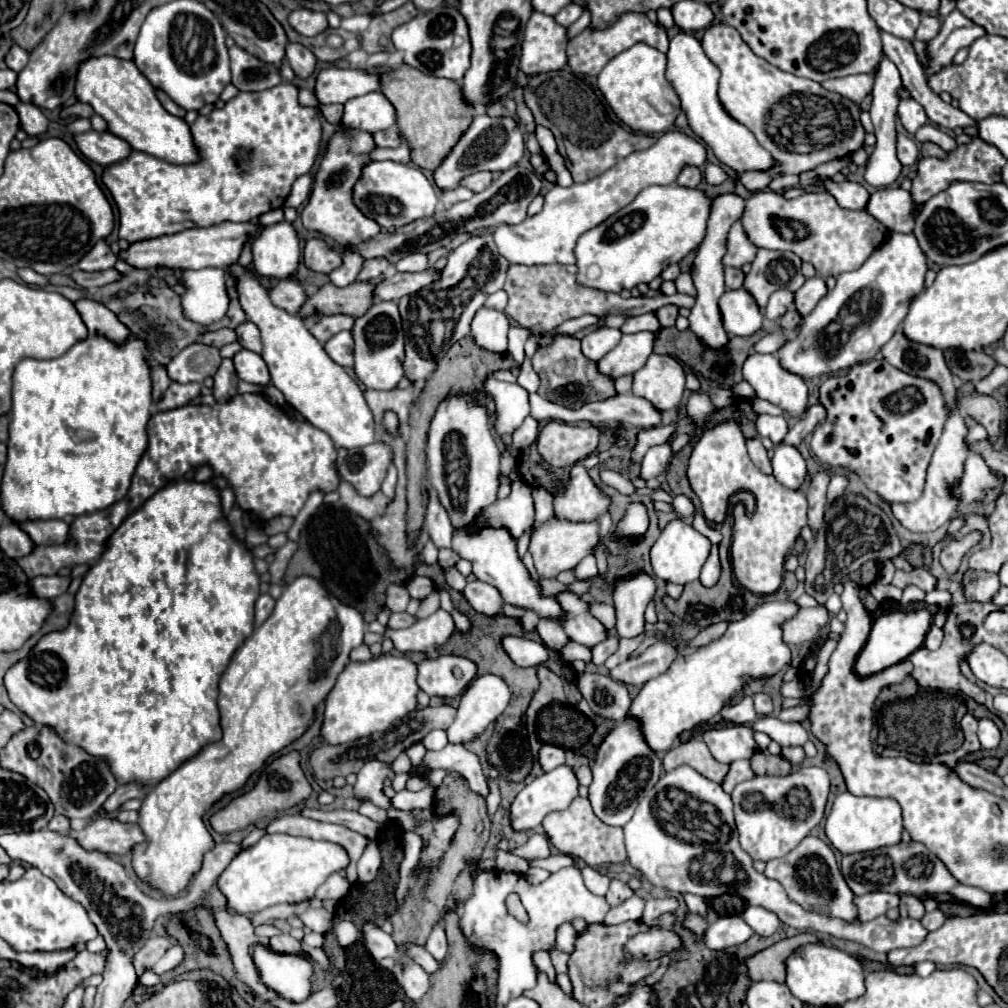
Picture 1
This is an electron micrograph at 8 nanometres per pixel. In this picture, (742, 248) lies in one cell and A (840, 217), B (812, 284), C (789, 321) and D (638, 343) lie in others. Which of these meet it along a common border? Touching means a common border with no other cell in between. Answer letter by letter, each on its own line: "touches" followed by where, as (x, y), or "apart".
A: touches (747, 235)
B: apart
C: apart
D: apart

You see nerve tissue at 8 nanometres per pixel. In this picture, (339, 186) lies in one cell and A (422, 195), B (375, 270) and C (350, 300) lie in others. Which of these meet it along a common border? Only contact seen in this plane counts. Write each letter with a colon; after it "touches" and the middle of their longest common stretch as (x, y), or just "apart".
A: touches (356, 206)
B: touches (361, 269)
C: touches (342, 286)

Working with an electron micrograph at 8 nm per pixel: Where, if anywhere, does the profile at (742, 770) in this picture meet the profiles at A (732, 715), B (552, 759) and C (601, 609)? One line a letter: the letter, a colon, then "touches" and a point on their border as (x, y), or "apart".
A: apart
B: apart
C: apart

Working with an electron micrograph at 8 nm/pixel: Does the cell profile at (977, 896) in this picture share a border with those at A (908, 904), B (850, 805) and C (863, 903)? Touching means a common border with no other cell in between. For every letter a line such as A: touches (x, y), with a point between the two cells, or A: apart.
A: touches (912, 895)
B: touches (873, 849)
C: touches (877, 890)

